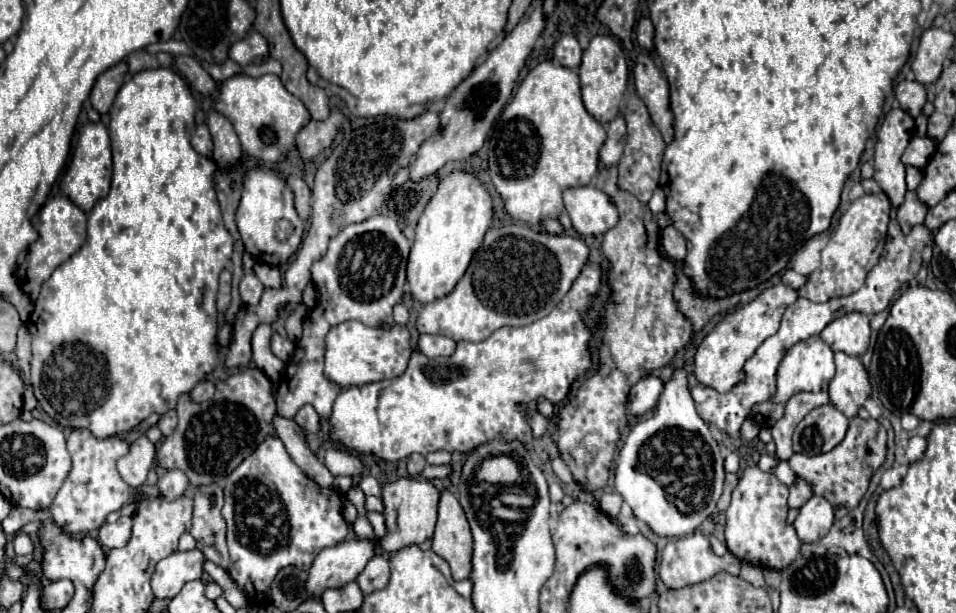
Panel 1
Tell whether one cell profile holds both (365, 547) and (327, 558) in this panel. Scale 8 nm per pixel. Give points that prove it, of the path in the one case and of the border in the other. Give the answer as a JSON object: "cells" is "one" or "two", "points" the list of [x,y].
{"cells":"one","points":[[346,556]]}

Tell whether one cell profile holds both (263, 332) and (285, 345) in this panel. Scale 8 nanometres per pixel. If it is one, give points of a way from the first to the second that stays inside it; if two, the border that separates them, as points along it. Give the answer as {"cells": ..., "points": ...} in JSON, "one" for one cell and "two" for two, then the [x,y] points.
{"cells":"two","points":[[273,333],[271,338],[272,353],[274,353],[274,355],[276,355],[278,359],[281,359],[282,361],[288,363]]}

